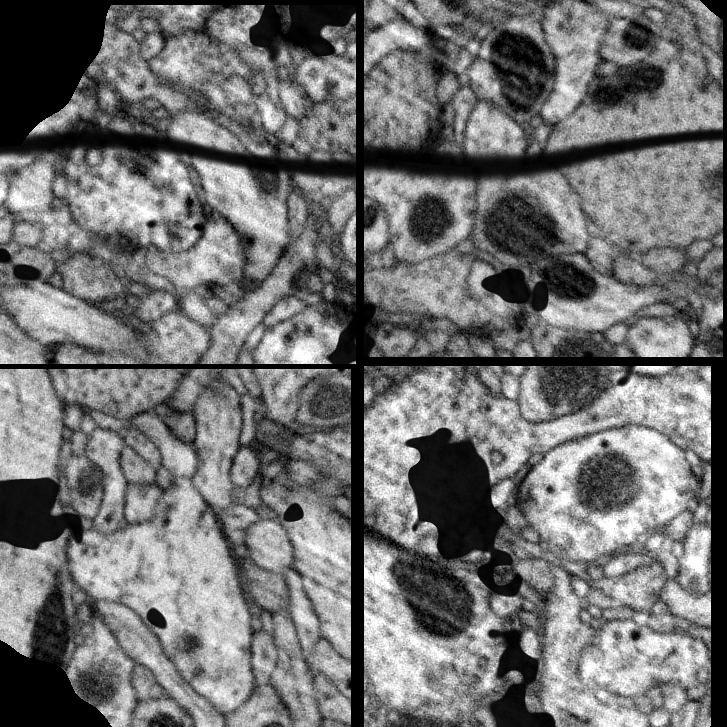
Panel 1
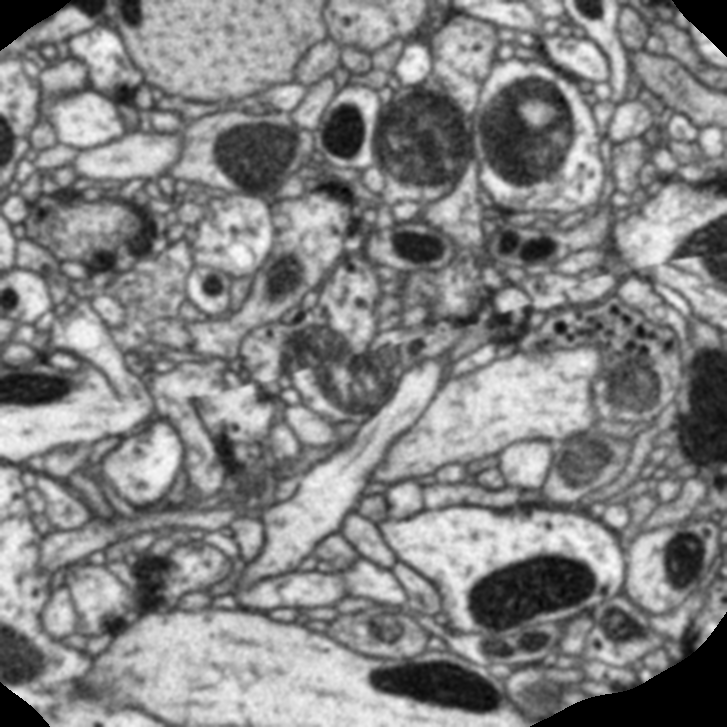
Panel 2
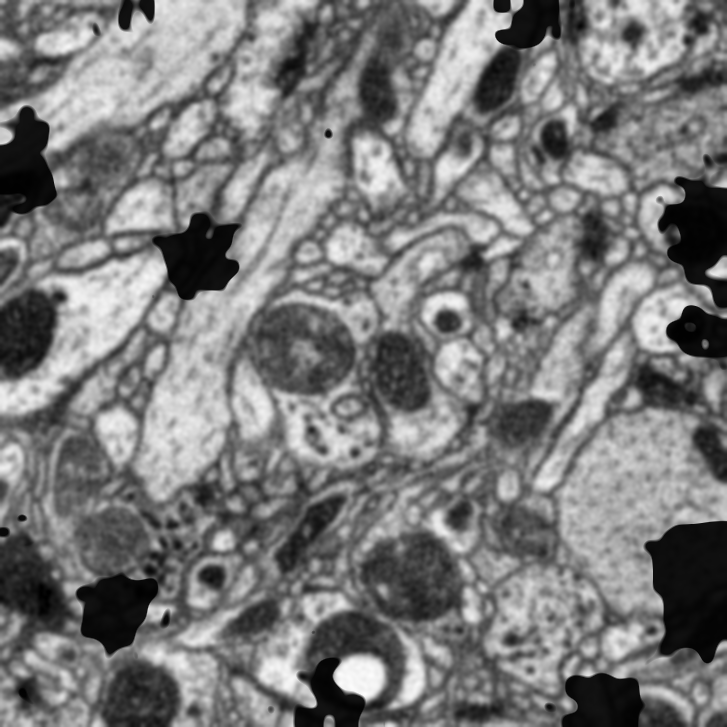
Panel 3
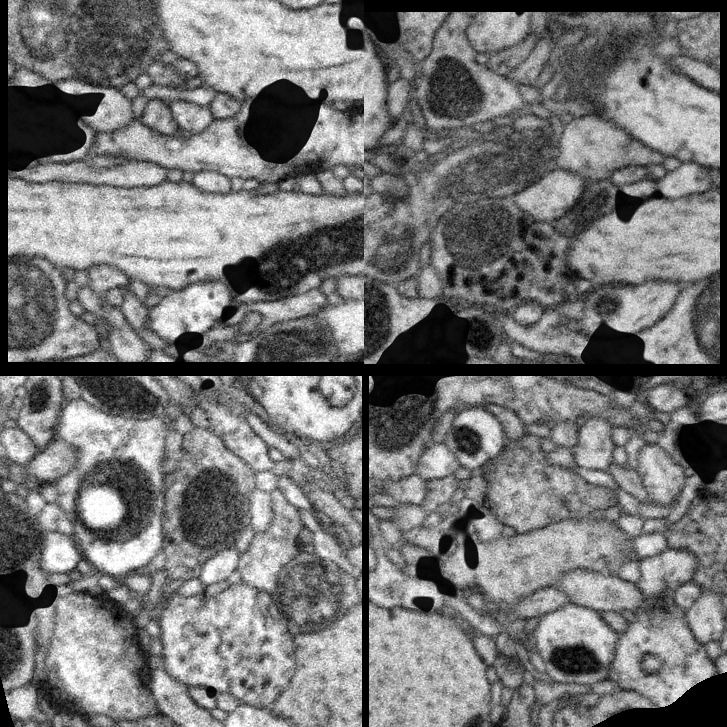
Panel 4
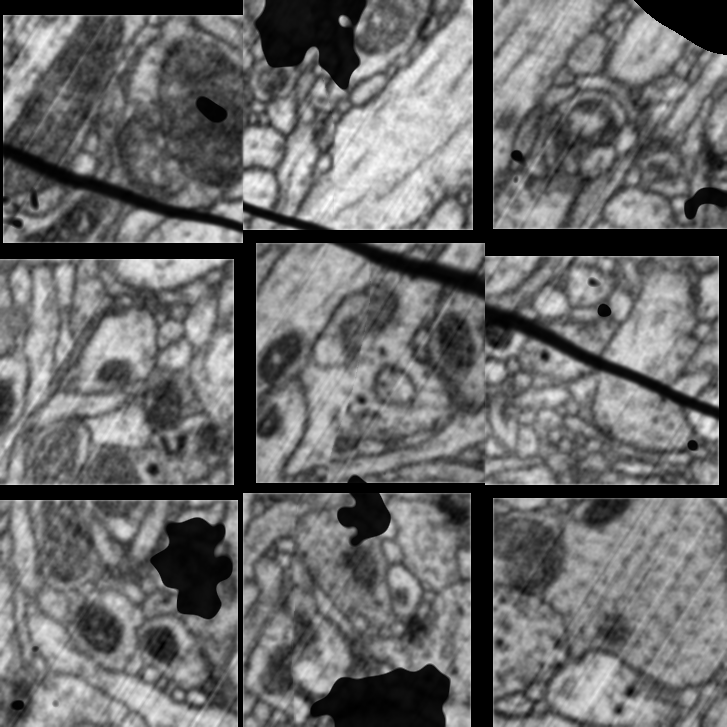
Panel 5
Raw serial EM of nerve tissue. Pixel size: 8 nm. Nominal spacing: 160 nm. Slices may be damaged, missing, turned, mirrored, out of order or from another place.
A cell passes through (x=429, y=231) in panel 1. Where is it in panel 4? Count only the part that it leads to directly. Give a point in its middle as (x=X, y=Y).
(x=437, y=461)

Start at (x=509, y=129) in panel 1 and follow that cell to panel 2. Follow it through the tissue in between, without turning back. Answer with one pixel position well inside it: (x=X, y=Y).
(x=85, y=120)

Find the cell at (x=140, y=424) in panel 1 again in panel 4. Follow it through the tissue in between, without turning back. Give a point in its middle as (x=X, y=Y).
(x=689, y=178)

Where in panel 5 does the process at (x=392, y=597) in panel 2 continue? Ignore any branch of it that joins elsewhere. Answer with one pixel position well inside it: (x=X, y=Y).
(x=258, y=146)

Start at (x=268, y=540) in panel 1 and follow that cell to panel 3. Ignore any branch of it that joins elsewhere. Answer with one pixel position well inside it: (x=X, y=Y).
(x=115, y=429)

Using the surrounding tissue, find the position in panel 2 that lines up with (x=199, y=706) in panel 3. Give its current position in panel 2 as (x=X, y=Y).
(x=662, y=219)

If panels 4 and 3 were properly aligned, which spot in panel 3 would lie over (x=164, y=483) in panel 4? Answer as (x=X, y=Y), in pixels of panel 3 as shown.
(x=362, y=609)

